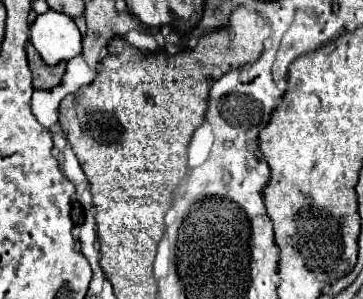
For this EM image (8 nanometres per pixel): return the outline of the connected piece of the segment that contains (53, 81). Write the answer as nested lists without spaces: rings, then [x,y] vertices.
[[[28,42],[26,44],[26,52],[28,52],[28,64],[30,64],[30,70],[32,70],[32,76],[34,76],[34,88],[42,88],[42,90],[50,90],[54,86],[60,84],[60,76],[64,74],[64,68],[66,64],[60,62],[56,66],[48,66],[40,54],[36,54],[36,48]]]

